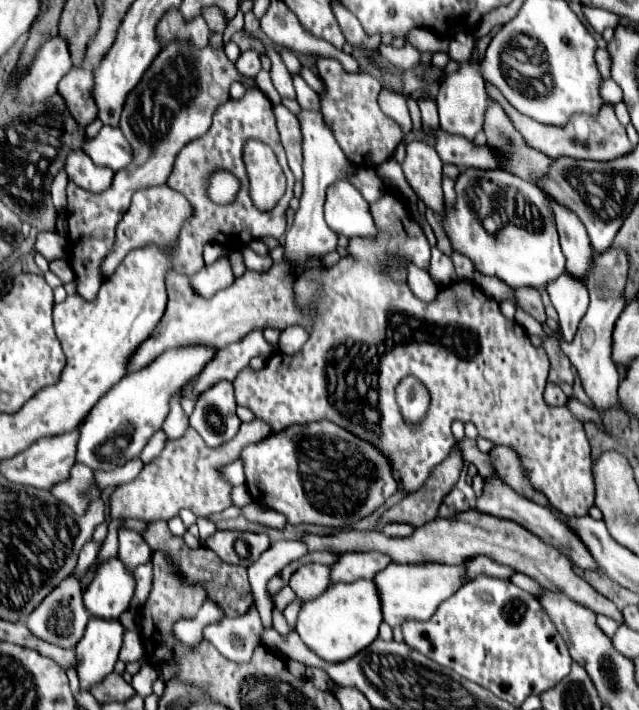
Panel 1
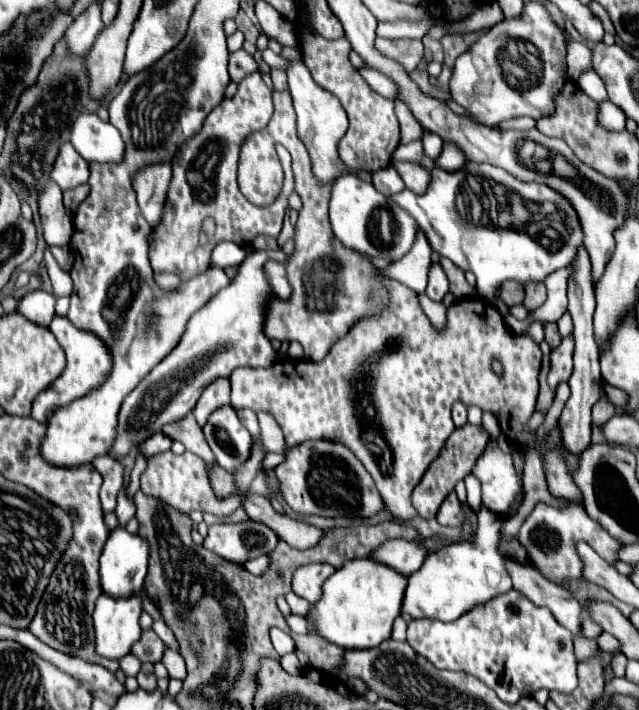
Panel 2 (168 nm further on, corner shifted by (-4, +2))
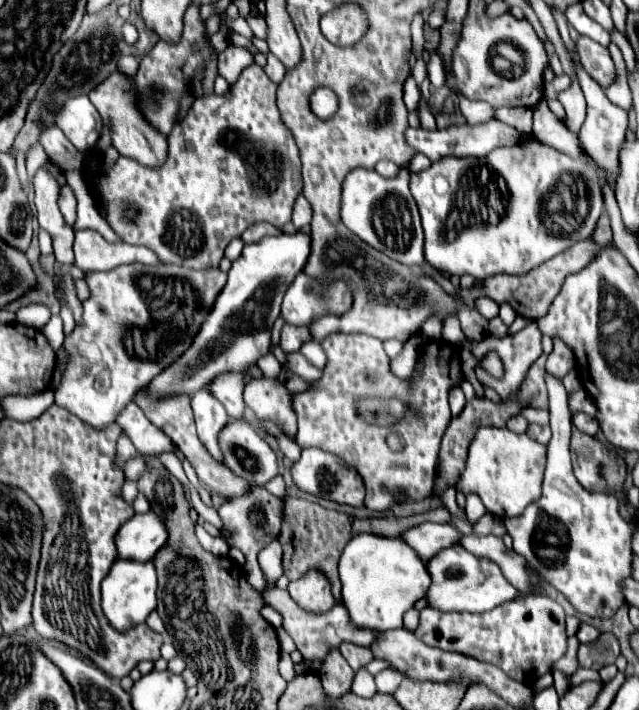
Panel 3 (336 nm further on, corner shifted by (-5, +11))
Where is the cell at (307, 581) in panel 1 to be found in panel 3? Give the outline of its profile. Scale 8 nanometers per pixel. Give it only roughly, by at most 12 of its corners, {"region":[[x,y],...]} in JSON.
{"region":[[320,569],[288,585],[306,611],[334,607],[332,585]]}

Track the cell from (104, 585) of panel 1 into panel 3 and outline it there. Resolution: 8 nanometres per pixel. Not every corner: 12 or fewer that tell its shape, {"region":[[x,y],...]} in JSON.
{"region":[[154,513],[116,533],[118,559],[150,561],[166,543]]}

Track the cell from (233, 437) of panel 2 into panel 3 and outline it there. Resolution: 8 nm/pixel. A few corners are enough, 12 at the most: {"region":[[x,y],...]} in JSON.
{"region":[[244,419],[218,433],[228,469],[262,487],[276,453]]}

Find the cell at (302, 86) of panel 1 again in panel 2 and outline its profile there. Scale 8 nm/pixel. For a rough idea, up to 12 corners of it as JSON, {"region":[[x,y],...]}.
{"region":[[269,48],[261,52],[261,58],[271,68],[281,68],[289,64],[279,54],[271,52]]}

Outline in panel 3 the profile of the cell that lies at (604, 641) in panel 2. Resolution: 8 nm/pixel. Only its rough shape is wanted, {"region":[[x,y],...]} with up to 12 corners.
{"region":[[582,623],[578,629],[580,643],[596,641],[600,631]]}

